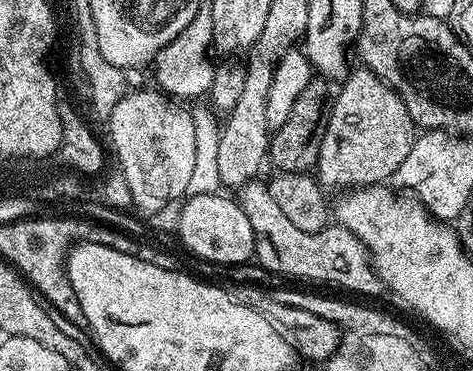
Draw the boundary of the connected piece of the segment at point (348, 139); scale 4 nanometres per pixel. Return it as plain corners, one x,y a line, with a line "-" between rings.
358,67
358,70
353,73
354,70
341,82
342,90
339,93
337,90
320,133
316,180
327,190
330,188
338,189
337,191
350,191
355,187
389,182
400,167
400,163
408,159
408,151
412,151
412,143
416,136
414,120
408,115
398,92
388,87
388,83
381,81
368,68

